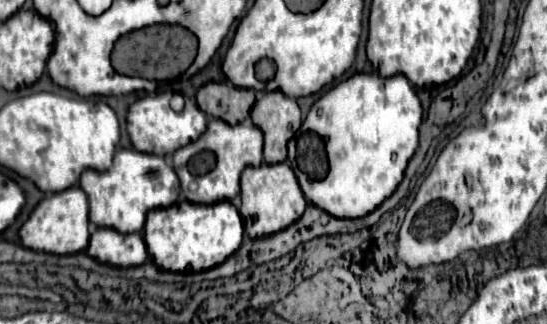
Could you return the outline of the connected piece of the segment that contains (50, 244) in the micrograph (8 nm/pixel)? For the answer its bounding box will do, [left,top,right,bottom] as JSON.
[19,188,89,254]

